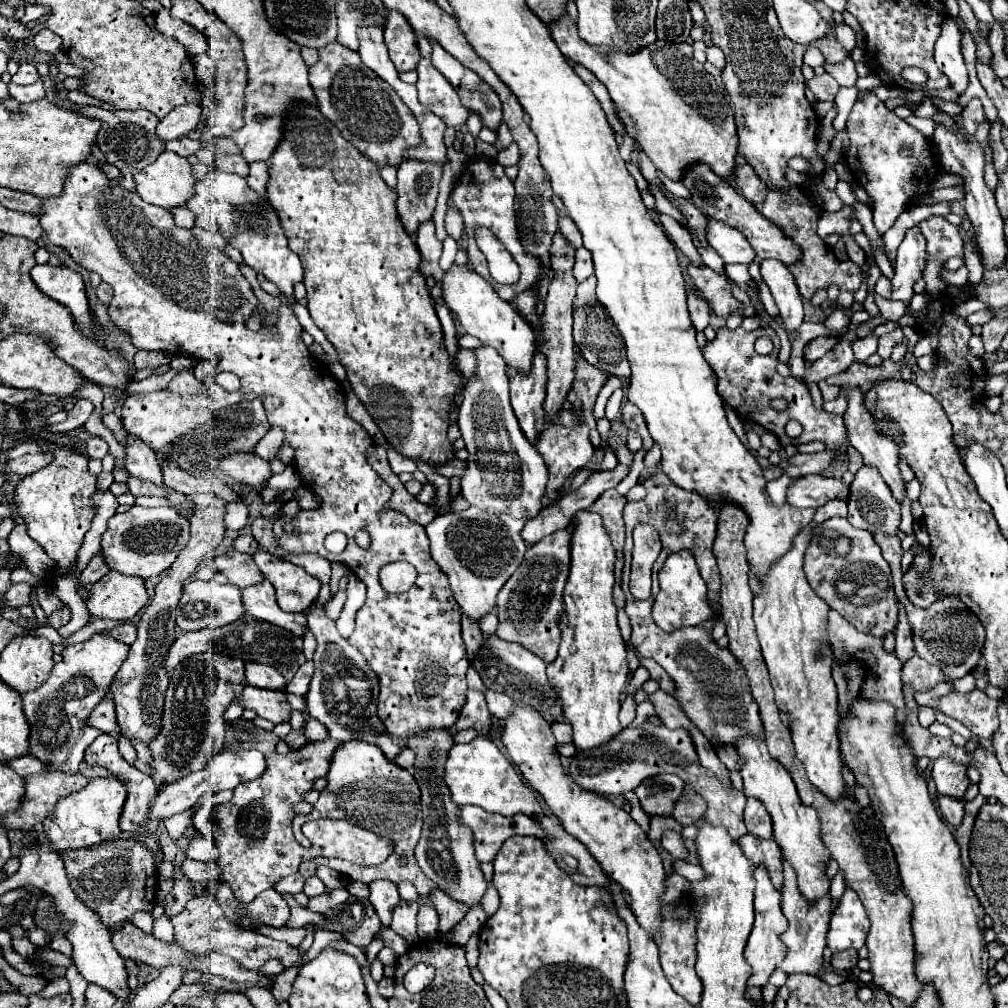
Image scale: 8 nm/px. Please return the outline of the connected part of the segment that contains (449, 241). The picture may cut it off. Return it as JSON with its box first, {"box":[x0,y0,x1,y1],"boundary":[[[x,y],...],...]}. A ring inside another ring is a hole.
{"box":[439,236,458,272],"boundary":[[[449,236],[447,237],[448,238],[446,238],[442,243],[442,255],[439,260],[439,265],[444,272],[450,270],[458,251],[457,242],[453,238],[450,238]]]}

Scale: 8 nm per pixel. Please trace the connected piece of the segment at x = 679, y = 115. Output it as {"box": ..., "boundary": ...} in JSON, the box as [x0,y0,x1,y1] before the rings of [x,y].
{"box":[551,15,737,183],"boundary":[[[569,15],[551,23],[551,35],[561,53],[569,61],[581,63],[593,71],[607,87],[613,103],[633,117],[637,141],[641,143],[643,153],[647,153],[655,167],[671,181],[681,181],[685,171],[695,163],[711,167],[713,173],[727,183],[735,181],[737,129],[731,97],[725,87],[717,85],[715,77],[707,75],[703,65],[695,61],[693,47],[689,43],[657,41],[635,55],[603,55],[581,41],[575,21]]]}

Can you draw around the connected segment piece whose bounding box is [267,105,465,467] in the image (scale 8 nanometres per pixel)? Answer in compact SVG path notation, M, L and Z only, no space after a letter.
M295 105L285 123L285 137L271 157L267 201L279 215L289 247L301 259L311 319L335 347L355 395L375 419L387 443L399 455L425 461L431 467L451 461L455 449L447 437L449 415L465 383L445 349L441 323L435 315L425 277L419 273L421 253L403 229L395 207L397 193L383 183L373 161L361 157L341 137L339 129L325 121L319 109Z

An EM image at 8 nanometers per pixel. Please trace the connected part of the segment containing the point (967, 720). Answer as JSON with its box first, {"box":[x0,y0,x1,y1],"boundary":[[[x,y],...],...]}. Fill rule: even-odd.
{"box":[939,689,999,741],"boundary":[[[951,689],[951,693],[939,701],[939,709],[945,715],[961,721],[975,737],[983,741],[991,739],[999,727],[997,707],[999,701],[989,699],[983,691],[971,691],[963,695]]]}

